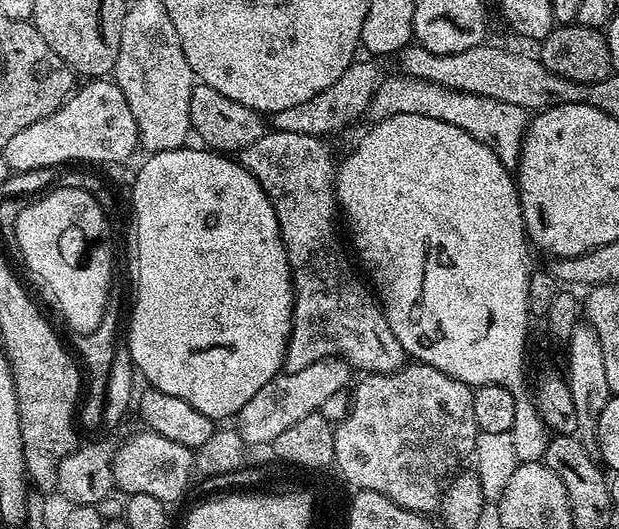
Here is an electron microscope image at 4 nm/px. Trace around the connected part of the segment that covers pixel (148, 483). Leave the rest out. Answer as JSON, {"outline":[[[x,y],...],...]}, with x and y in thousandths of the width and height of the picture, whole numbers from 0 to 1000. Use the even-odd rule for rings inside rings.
{"outline":[[[229,813],[208,824],[192,847],[184,847],[179,892],[186,921],[205,940],[218,934],[241,934],[246,940],[283,936],[294,945],[315,890],[315,853],[299,841],[286,841],[286,834],[273,834],[273,826],[260,826],[260,819],[252,815]]]}

